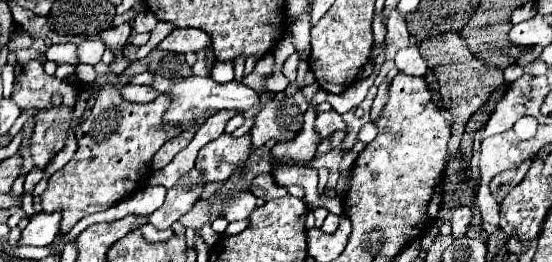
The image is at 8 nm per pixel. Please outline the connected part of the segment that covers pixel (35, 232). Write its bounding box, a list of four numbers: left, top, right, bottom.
[18,212,60,246]

